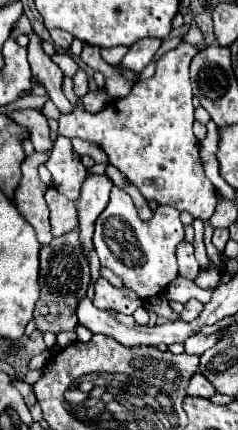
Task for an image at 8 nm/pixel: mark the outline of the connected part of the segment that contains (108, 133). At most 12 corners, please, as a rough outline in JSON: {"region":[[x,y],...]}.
{"region":[[182,42],[156,74],[58,132],[100,146],[146,200],[208,220]]}

